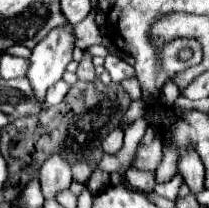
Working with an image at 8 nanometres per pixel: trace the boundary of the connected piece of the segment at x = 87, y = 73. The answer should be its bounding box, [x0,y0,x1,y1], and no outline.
[77,51,97,81]

